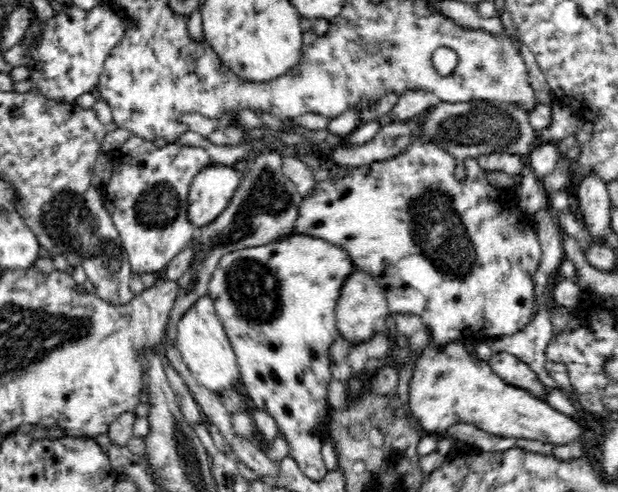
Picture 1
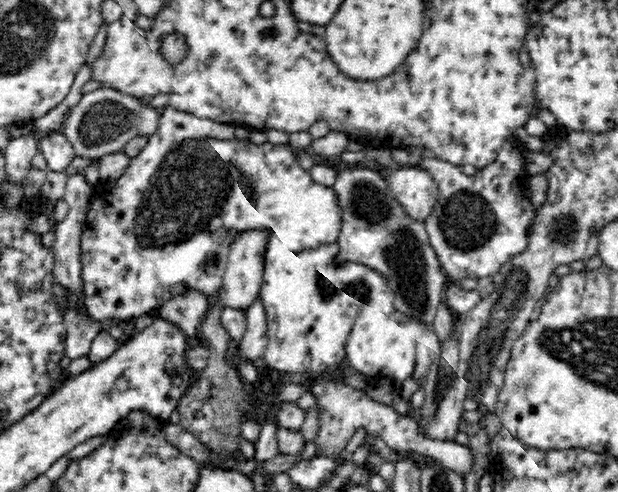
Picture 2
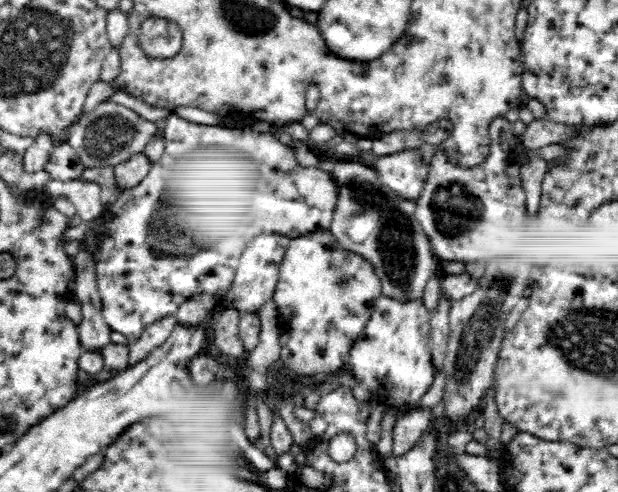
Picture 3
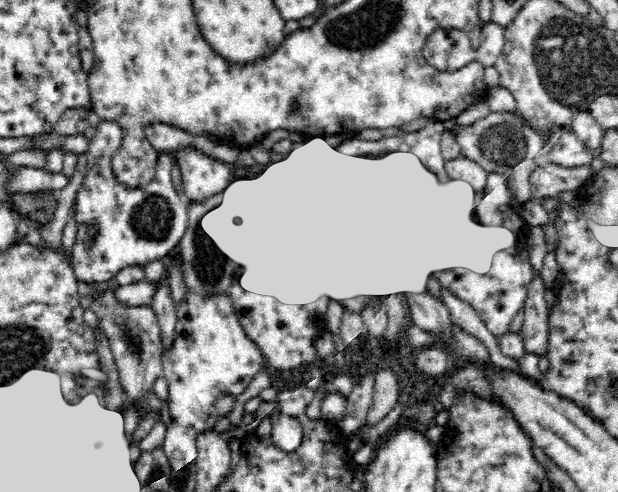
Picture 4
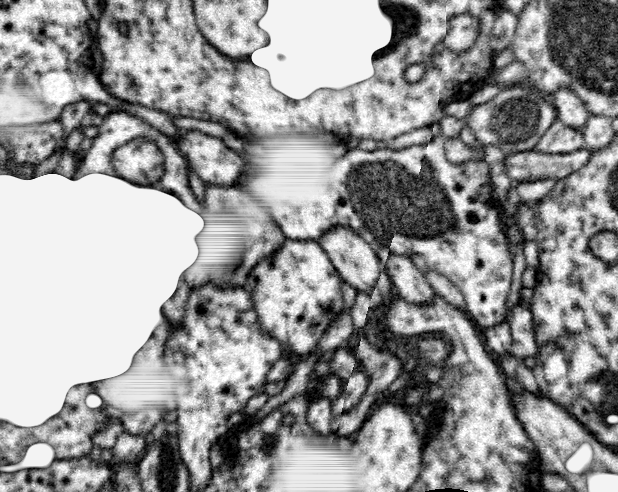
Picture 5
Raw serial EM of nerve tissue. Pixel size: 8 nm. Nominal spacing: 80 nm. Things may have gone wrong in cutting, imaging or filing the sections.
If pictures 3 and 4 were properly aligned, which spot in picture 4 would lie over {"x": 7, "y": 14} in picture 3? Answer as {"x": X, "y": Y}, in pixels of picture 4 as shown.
{"x": 599, "y": 23}

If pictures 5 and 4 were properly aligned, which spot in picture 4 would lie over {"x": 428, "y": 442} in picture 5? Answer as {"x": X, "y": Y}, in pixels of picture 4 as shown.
{"x": 445, "y": 452}

